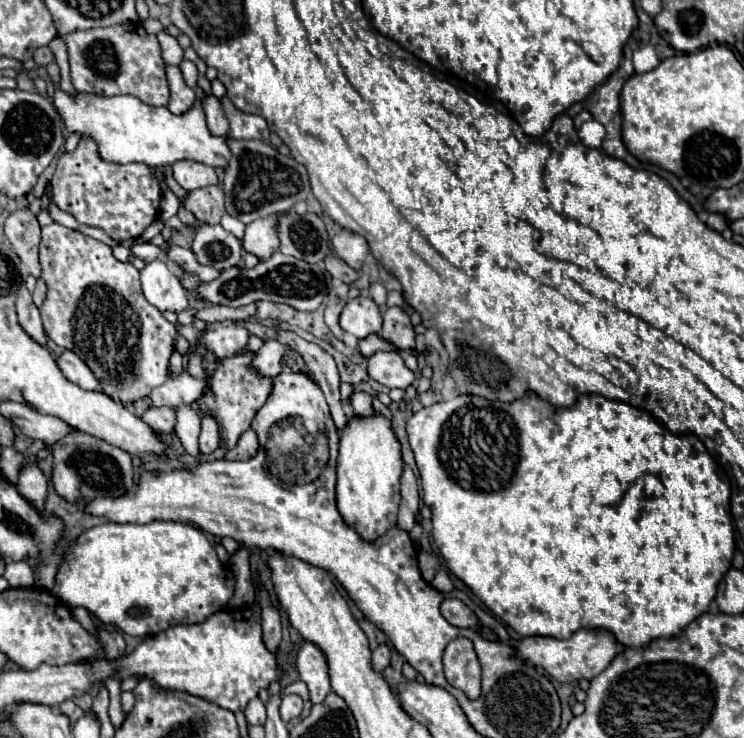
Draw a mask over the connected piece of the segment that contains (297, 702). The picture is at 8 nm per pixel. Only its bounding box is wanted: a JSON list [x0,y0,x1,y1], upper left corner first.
[281,694,301,722]

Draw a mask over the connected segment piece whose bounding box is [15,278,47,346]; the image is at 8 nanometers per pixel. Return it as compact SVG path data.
M21 278L21 284L19 284L19 292L17 292L17 316L19 316L19 324L23 326L23 330L39 344L47 344L47 334L43 330L43 324L41 324L41 314L39 314L39 308L33 304L31 300L31 294L29 290L25 288L25 278Z

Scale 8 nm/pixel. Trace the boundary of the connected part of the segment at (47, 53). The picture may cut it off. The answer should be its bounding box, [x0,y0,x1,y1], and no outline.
[33,46,53,66]

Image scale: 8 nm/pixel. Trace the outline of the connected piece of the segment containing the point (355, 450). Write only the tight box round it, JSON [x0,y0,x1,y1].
[337,412,403,542]

